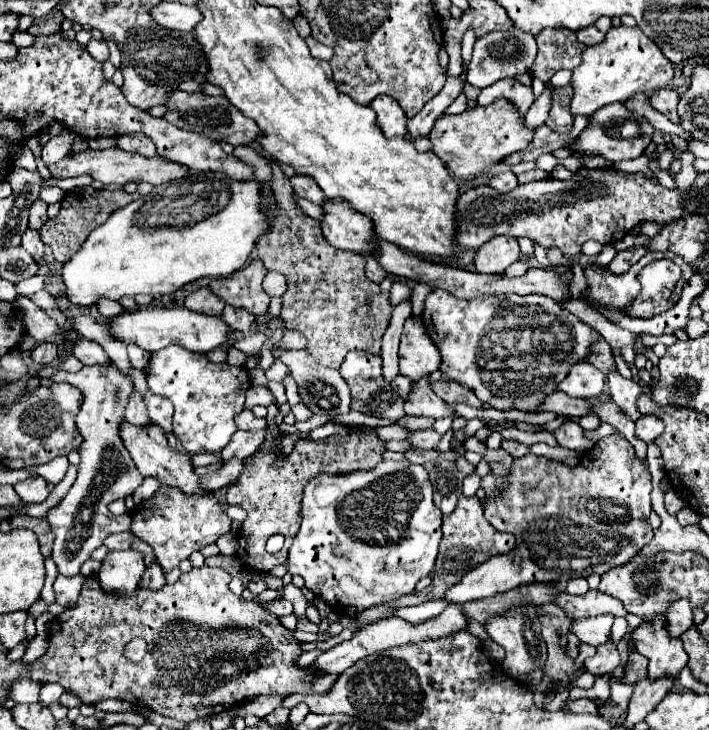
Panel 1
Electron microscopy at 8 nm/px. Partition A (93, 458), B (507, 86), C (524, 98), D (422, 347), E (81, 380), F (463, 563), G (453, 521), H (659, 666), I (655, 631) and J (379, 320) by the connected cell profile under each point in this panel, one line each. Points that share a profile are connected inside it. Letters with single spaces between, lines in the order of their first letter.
A E
B C
D
F G
H I
J

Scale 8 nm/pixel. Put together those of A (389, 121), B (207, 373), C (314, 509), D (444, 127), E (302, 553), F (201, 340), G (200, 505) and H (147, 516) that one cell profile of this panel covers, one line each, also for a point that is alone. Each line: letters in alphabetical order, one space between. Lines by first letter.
A
B
C E
D
F
G H

